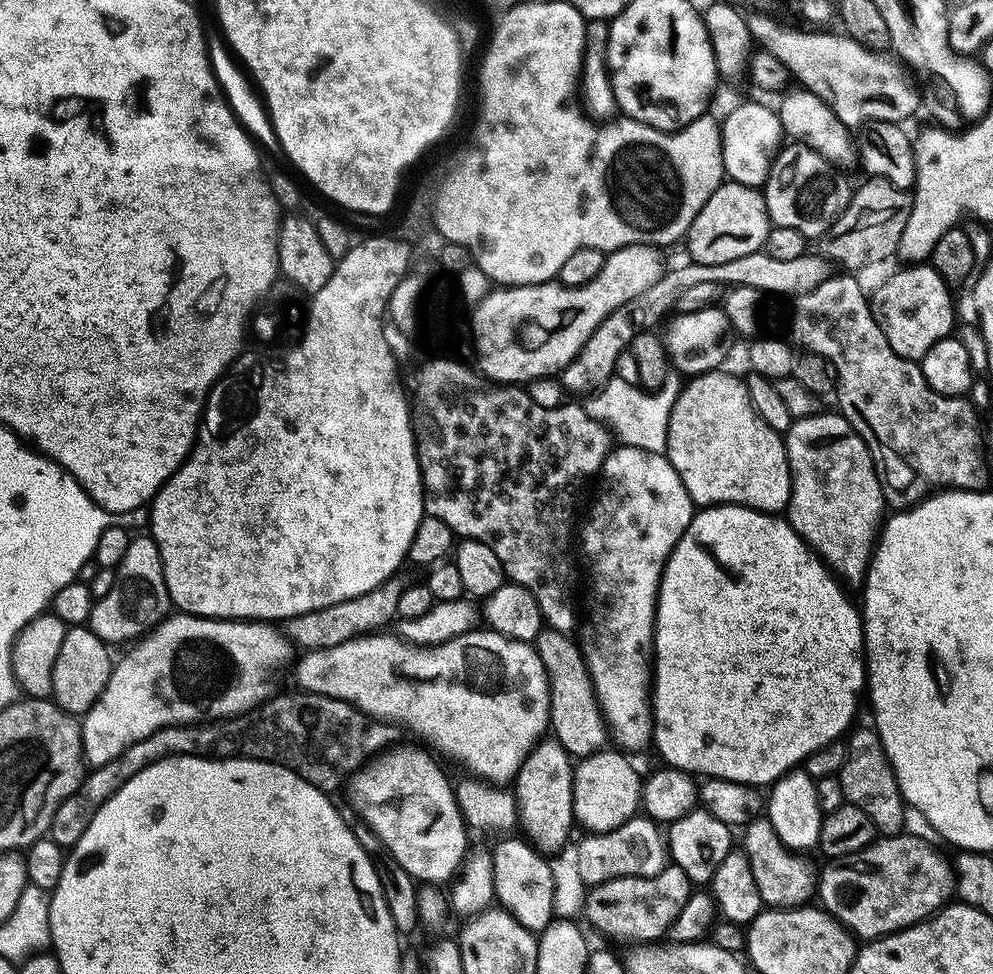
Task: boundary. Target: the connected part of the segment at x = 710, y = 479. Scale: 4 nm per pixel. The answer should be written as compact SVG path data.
M724 371L701 372L691 379L693 380L691 383L689 381L683 387L669 420L668 447L666 451L668 461L674 466L674 470L678 470L678 478L682 478L682 486L686 486L693 505L741 504L743 508L753 508L756 512L783 513L787 509L788 499L792 493L792 471L788 465L788 451L784 445L784 436L781 433L775 432L770 426L766 426L766 422L762 422L762 418L758 418L758 410L754 410L754 406L750 402L747 383L741 377L739 380L738 377L731 376L730 373Z

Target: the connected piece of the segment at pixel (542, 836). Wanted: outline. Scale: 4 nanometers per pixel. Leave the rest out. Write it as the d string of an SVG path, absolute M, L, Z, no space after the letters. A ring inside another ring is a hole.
M554 738L541 739L522 762L514 777L518 820L528 831L527 837L544 854L556 852L568 840L568 831L574 825L572 815L572 777L574 760Z

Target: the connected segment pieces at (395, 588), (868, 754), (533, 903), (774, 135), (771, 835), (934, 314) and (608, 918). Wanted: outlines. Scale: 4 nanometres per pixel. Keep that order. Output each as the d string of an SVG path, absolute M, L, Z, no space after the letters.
M394 575L386 582L382 582L374 590L370 590L366 594L358 594L358 598L350 598L346 602L338 602L334 606L326 606L322 610L314 610L306 614L298 614L292 616L289 620L283 621L282 632L285 637L293 645L295 643L300 650L313 652L319 648L329 648L330 646L338 646L342 642L355 639L359 635L369 633L371 630L378 630L382 624L388 623L390 620L397 619L396 611L398 610L398 594L402 587L402 581L399 575Z
M871 727L858 728L846 740L848 745L846 766L842 766L839 775L842 782L842 794L847 803L858 806L858 810L863 810L870 817L870 822L874 822L880 836L901 835L905 831L904 811L906 811L906 805L890 758L875 730Z
M504 838L500 845L495 845L492 848L492 857L494 858L494 890L496 891L496 900L498 901L499 907L505 908L507 912L514 917L518 922L522 922L522 926L526 926L531 932L535 932L537 934L543 932L545 926L552 923L554 919L554 913L552 911L556 908L556 876L552 873L552 868L547 864L545 857L541 855L539 851L527 839L522 838L522 840L508 840L512 838Z
M740 104L725 120L720 129L722 162L727 179L734 184L760 188L768 180L772 162L782 147L780 117L764 104Z
M757 818L743 825L744 844L742 850L750 862L754 883L758 886L761 905L768 908L799 908L817 895L818 872L797 856L778 838L774 826L766 818Z
M916 262L911 266L900 266L897 272L892 272L888 280L892 284L880 284L873 292L870 292L870 307L876 325L886 334L886 342L890 342L890 350L907 360L920 361L939 340L947 340L953 335L952 323L956 320L956 312L952 304L940 291L946 288L940 275L928 262Z
M675 866L663 868L653 876L614 878L610 882L593 884L587 889L584 916L604 936L628 942L656 942L682 914L682 906L692 897L694 885L683 870Z

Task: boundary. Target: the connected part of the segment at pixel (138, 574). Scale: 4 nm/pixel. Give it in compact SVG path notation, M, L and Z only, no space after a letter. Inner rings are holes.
M133 535L122 562L115 569L116 577L114 586L110 586L110 594L93 603L87 623L92 633L109 646L120 644L134 636L141 637L165 619L173 607L172 599L168 597L166 590L162 554L158 554L158 546L151 535Z

